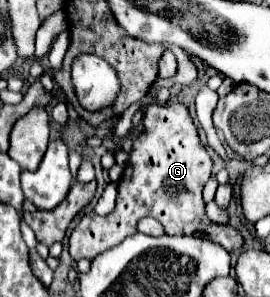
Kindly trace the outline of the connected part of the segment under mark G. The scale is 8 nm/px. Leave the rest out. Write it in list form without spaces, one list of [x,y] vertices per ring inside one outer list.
[[[150,105],[144,111],[142,133],[134,139],[134,151],[118,183],[116,209],[104,217],[96,215],[96,219],[94,213],[86,213],[82,217],[68,243],[72,259],[94,259],[102,251],[116,247],[128,235],[136,233],[136,223],[142,217],[158,219],[168,235],[194,235],[212,239],[214,243],[224,245],[228,251],[240,249],[244,245],[244,237],[238,229],[212,223],[206,217],[202,189],[212,177],[212,165],[212,155],[200,143],[196,125],[192,123],[186,105]]]

